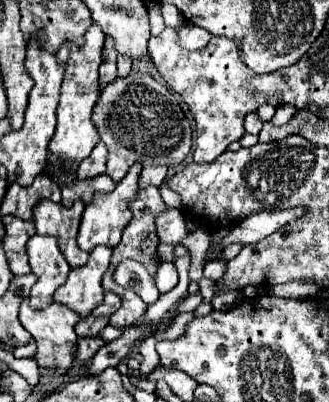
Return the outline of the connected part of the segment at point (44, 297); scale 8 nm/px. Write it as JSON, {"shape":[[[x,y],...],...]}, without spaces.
{"shape":[[[33,235],[27,241],[27,255],[33,273],[37,275],[37,283],[31,289],[31,307],[45,309],[53,301],[53,293],[59,285],[65,283],[69,265],[59,251],[57,237],[51,235]]]}

